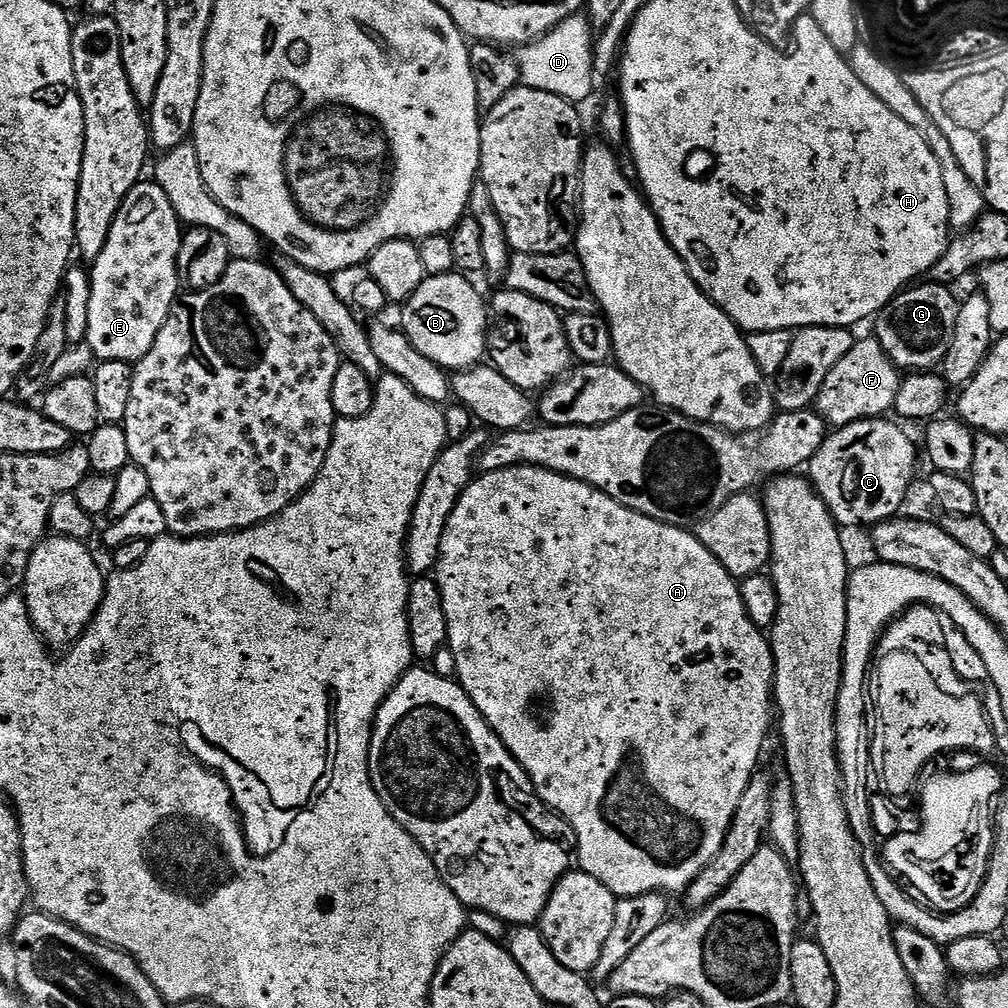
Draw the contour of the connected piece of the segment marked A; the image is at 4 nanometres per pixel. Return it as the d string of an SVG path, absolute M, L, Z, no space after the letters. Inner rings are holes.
M514 466L514 467L513 467L513 468L507 468L507 469L506 469L506 470L494 470L494 471L493 471L493 472L486 472L486 473L483 473L483 474L480 474L480 475L477 475L477 476L476 476L476 477L475 477L475 479L473 479L473 481L472 481L472 483L471 483L471 484L469 484L469 485L468 485L468 489L467 489L467 490L466 490L466 491L465 491L465 492L464 492L464 493L463 493L463 494L462 494L462 498L458 498L458 506L454 506L454 514L450 514L450 522L446 522L446 530L445 530L445 531L444 531L444 533L443 533L443 534L442 534L442 542L441 542L441 543L440 543L440 556L439 556L439 558L438 558L438 559L437 559L437 560L436 560L436 567L435 567L435 569L434 569L434 579L435 579L435 581L436 581L436 584L437 584L437 585L438 585L438 587L440 587L440 590L441 590L441 598L442 598L442 607L443 607L443 609L444 609L444 611L445 611L445 616L446 616L446 626L447 626L447 627L448 627L448 640L447 640L447 647L448 647L448 648L449 648L449 649L451 649L451 648L452 648L452 660L453 660L453 662L454 662L454 663L456 663L456 673L454 673L454 676L455 676L455 679L456 679L456 680L457 680L457 681L458 681L458 683L460 683L460 684L461 684L461 685L462 685L462 686L463 686L463 688L464 688L464 689L465 689L465 690L466 690L466 694L467 694L467 695L468 695L468 696L469 696L469 697L470 697L470 699L472 699L472 701L473 701L473 702L474 702L474 706L475 706L475 707L476 707L476 708L477 708L477 710L478 710L478 711L480 711L480 713L482 713L482 714L483 714L483 715L484 715L484 717L485 717L485 718L486 718L486 722L487 722L487 723L488 723L488 725L489 725L489 726L491 726L491 728L492 728L492 729L493 729L493 730L495 730L495 732L496 732L496 733L497 733L497 734L498 734L498 738L499 738L499 739L500 739L500 740L501 740L501 741L502 741L502 743L504 743L504 745L506 745L506 747L508 747L508 749L509 749L509 750L510 750L510 754L511 754L511 755L512 755L512 757L514 757L514 758L515 758L515 759L516 759L516 760L517 760L517 762L518 762L518 763L520 763L520 764L521 764L521 765L522 765L522 766L523 766L523 767L524 767L524 769L525 769L525 770L526 770L526 774L527 774L527 775L528 775L528 776L529 776L529 778L531 778L531 779L532 779L532 787L533 787L533 789L534 789L534 791L535 791L535 793L536 793L536 795L537 795L537 796L539 796L539 797L540 797L540 800L541 800L541 801L542 801L542 802L543 802L543 804L544 804L544 806L545 806L545 809L548 809L548 810L551 810L551 808L553 808L553 810L554 810L554 811L556 811L556 812L557 812L557 814L558 814L558 815L560 815L560 816L561 816L561 818L562 818L562 819L564 819L564 820L565 820L565 822L566 822L566 823L568 823L568 824L569 824L569 826L570 826L570 827L572 827L572 828L573 828L573 830L574 830L574 831L576 831L576 844L577 844L577 846L578 846L578 847L580 847L580 864L579 864L579 867L580 867L580 868L581 868L581 869L582 869L582 871L584 871L584 872L585 872L585 873L586 873L586 874L590 874L590 875L591 875L591 876L593 876L593 877L594 877L594 878L598 878L598 882L602 882L602 886L606 886L606 887L607 887L607 888L608 888L608 889L609 889L609 890L611 890L611 892L613 892L613 893L614 893L614 895L615 895L615 896L616 896L616 897L618 897L618 898L623 898L623 897L626 897L626 896L642 896L642 895L644 895L644 894L646 894L646 893L647 893L647 892L658 892L658 893L661 893L661 894L673 894L673 893L672 893L672 892L677 892L677 894L680 894L680 893L683 893L683 892L684 892L684 891L685 891L685 890L686 890L686 889L687 889L687 888L688 888L688 887L689 887L689 886L691 886L691 884L692 884L692 883L693 883L693 882L694 882L694 878L698 878L698 874L702 874L702 870L706 870L706 866L707 866L707 865L708 865L708 864L711 864L711 863L712 863L712 861L713 861L713 860L715 860L715 859L716 859L716 856L717 856L717 854L718 854L718 853L720 853L720 851L721 851L721 850L722 850L722 846L723 846L723 845L724 845L724 843L725 843L725 842L726 842L726 836L727 836L727 834L728 834L728 831L729 831L729 830L730 830L730 828L731 828L731 826L732 826L732 823L733 823L733 822L734 822L734 814L735 814L735 813L736 813L736 811L737 811L737 810L738 810L738 806L739 806L739 805L740 805L740 803L741 803L741 802L742 802L742 794L746 794L746 786L750 786L750 782L751 782L751 781L752 781L752 778L753 778L753 776L755 776L755 775L757 775L757 772L758 772L758 769L759 769L759 768L756 768L756 767L758 767L758 766L759 766L759 764L760 764L760 755L762 755L762 754L763 754L763 752L764 752L764 739L766 739L766 738L767 738L767 736L768 736L768 731L770 731L770 730L771 730L771 728L772 728L772 731L773 731L773 728L774 728L774 685L775 685L775 682L776 682L776 663L775 663L775 662L774 662L774 658L773 658L773 657L772 657L772 646L771 646L771 643L770 643L770 640L769 640L769 637L768 637L768 636L767 636L767 635L765 635L765 633L764 633L764 632L763 632L763 631L762 631L762 630L761 630L761 628L759 628L759 627L758 627L758 626L754 626L754 622L752 622L752 621L751 621L751 620L750 620L750 614L746 614L746 606L745 606L745 605L744 605L744 603L743 603L743 602L742 602L742 596L741 596L741 594L740 594L740 586L739 586L739 583L738 583L738 581L737 581L737 579L736 579L736 577L734 577L734 576L731 576L731 574L730 574L730 573L728 573L728 571L727 571L727 570L726 570L726 566L722 566L722 562L718 562L718 558L714 558L714 554L710 554L710 550L706 550L706 546L702 546L702 542L701 542L701 541L700 541L700 540L699 540L699 539L698 539L698 538L697 538L697 537L696 537L696 535L694 535L694 534L693 534L693 533L692 533L692 532L691 532L691 531L688 531L688 530L685 530L685 529L683 529L683 528L675 528L675 527L674 527L674 526L670 526L670 525L669 525L669 524L663 524L663 523L662 523L662 522L658 522L658 521L657 521L657 520L655 520L655 519L654 519L654 518L646 518L646 517L645 517L645 516L643 516L643 515L642 515L642 514L638 514L638 513L637 513L637 512L635 512L635 511L634 511L634 510L630 510L630 509L629 509L629 508L627 508L627 507L626 507L626 506L622 506L622 505L621 505L621 504L619 504L619 503L618 503L618 502L614 502L614 498L610 498L610 497L609 497L609 496L608 496L608 495L606 495L606 493L604 493L604 492L600 492L600 491L599 491L599 490L597 490L597 488L592 488L592 487L590 487L590 485L589 485L589 484L587 484L587 483L586 483L586 482L582 482L582 481L581 481L581 480L575 480L575 479L574 479L574 478L570 478L570 477L569 477L569 476L563 476L563 475L562 475L562 474L558 474L558 473L557 473L557 472L551 472L551 471L550 471L550 470L546 470L546 469L545 469L545 468L535 468L535 467L534 467L534 466Z

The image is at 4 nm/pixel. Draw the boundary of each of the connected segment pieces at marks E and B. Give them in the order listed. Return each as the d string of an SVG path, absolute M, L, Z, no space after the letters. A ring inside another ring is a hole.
M141 179L126 194L118 214L114 218L114 226L110 226L110 238L106 238L106 246L98 258L91 261L90 275L90 314L86 318L86 348L96 355L97 361L126 362L135 366L146 354L150 354L150 346L154 346L154 338L158 338L158 330L166 322L172 305L176 303L182 292L180 275L178 274L178 250L182 225L178 214L174 214L174 206L170 206L170 198L166 198L166 190L151 179Z
M455 270L441 276L425 275L422 286L414 290L414 294L402 305L404 313L400 316L399 327L408 341L418 350L418 354L426 354L430 362L447 370L449 373L464 371L481 363L487 355L488 316L490 312L486 300L483 300L477 288L469 281L467 275Z

